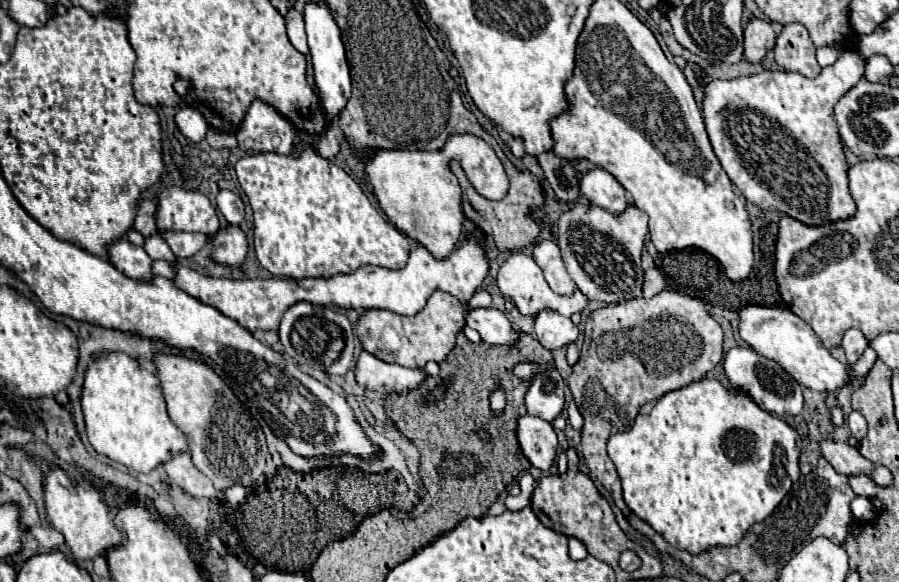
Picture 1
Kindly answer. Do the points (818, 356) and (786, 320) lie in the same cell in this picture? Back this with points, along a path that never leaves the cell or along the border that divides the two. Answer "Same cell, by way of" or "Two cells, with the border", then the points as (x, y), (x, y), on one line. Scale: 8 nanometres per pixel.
Same cell, by way of (799, 347)

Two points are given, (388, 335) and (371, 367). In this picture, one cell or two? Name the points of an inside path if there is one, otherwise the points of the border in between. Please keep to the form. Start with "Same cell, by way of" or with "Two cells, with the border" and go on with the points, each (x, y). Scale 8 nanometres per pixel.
Two cells, with the border (364, 350), (386, 363), (395, 363), (407, 368), (422, 368)

